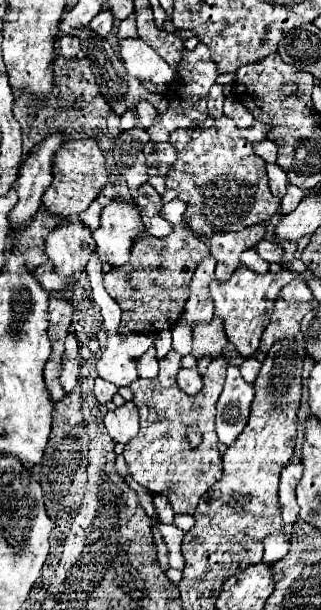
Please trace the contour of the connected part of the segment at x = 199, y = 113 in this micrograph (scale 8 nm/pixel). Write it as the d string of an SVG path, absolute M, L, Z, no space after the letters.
M199 43L193 51L183 51L181 67L177 67L177 79L173 85L169 85L165 97L169 101L169 109L165 113L159 113L155 123L147 129L149 139L159 143L159 141L169 141L169 133L179 129L179 127L193 127L201 125L207 119L207 99L209 99L209 89L217 79L217 65L209 59L209 49Z

